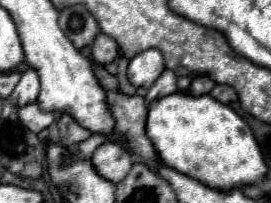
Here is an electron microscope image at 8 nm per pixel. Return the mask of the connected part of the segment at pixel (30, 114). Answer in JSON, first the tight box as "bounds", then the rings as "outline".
{"bounds":[18,101,56,133],"outline":[[[38,101],[20,107],[18,109],[18,117],[20,117],[22,125],[26,125],[32,133],[38,133],[38,131],[46,129],[56,119],[56,115],[52,111],[42,111]]]}

